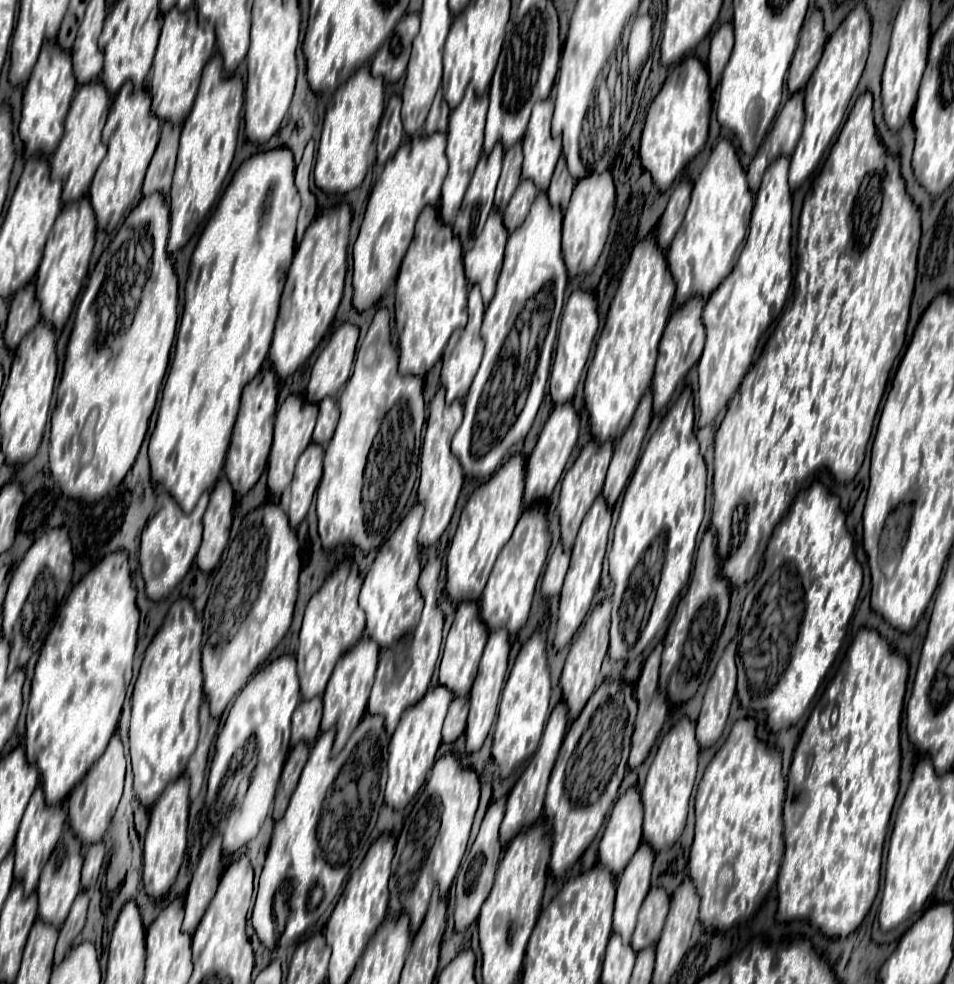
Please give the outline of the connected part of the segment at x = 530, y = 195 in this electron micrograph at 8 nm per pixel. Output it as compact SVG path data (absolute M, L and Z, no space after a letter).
M523 178L519 182L515 194L511 196L511 202L509 202L507 210L503 212L503 220L505 220L505 226L507 226L509 232L513 232L525 220L525 216L529 212L529 206L535 200L535 196L537 196L537 186Z

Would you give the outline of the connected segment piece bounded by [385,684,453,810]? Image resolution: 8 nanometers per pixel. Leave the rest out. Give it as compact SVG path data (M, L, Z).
M439 684L433 690L427 690L427 694L411 706L411 710L403 712L403 718L399 720L399 726L395 728L395 734L389 742L389 762L387 762L387 786L385 786L385 802L393 808L403 808L417 790L425 784L425 778L435 762L437 748L441 744L441 726L447 714L447 706L451 702L453 694L447 690L447 686Z

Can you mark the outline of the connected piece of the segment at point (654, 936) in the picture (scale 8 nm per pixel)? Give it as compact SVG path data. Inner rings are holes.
M651 888L647 892L647 898L643 900L643 906L639 910L639 922L631 938L631 946L635 952L649 944L657 944L667 910L669 910L669 894L663 888Z

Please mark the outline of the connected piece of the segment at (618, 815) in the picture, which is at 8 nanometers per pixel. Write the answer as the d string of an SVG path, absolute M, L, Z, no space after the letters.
M633 786L615 800L599 842L599 862L613 874L619 874L637 850L641 842L641 822L641 794L639 788Z

